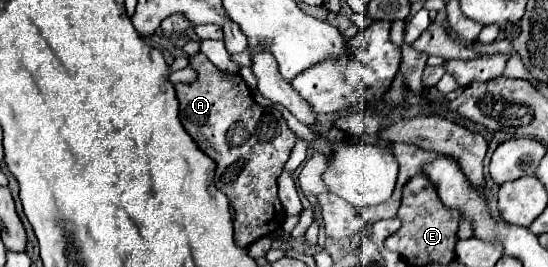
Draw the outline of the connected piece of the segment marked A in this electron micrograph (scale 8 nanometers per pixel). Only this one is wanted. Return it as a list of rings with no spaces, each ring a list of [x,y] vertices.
[[[203,52],[191,56],[189,64],[195,68],[197,80],[187,86],[175,86],[179,118],[197,146],[217,162],[215,186],[225,192],[235,210],[235,244],[249,246],[281,228],[285,220],[285,210],[277,196],[277,178],[297,136],[293,136],[275,106],[259,106],[253,100],[249,86],[239,74],[221,72]]]

